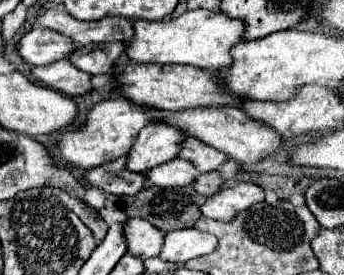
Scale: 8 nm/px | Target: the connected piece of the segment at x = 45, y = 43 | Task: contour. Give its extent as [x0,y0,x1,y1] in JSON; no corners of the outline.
[17,26,77,66]

